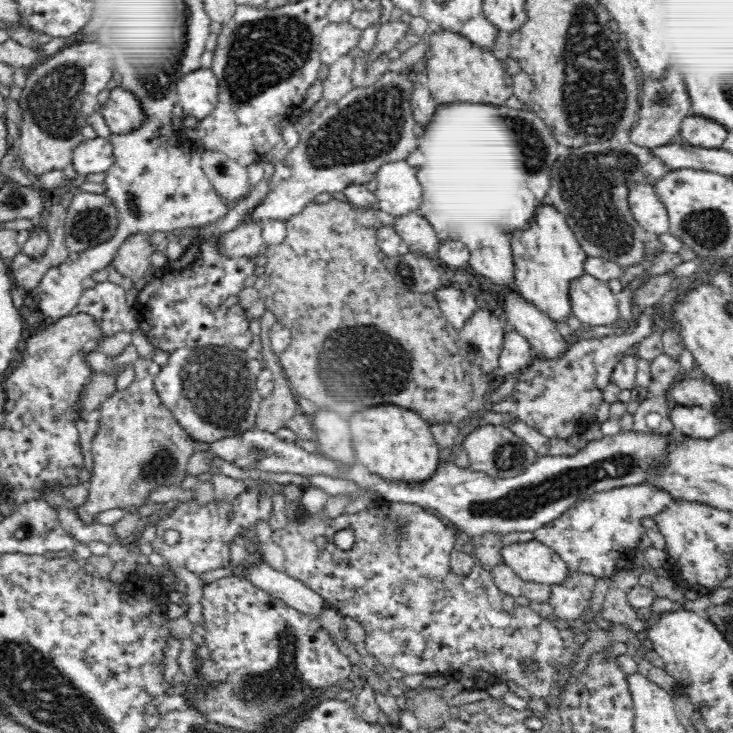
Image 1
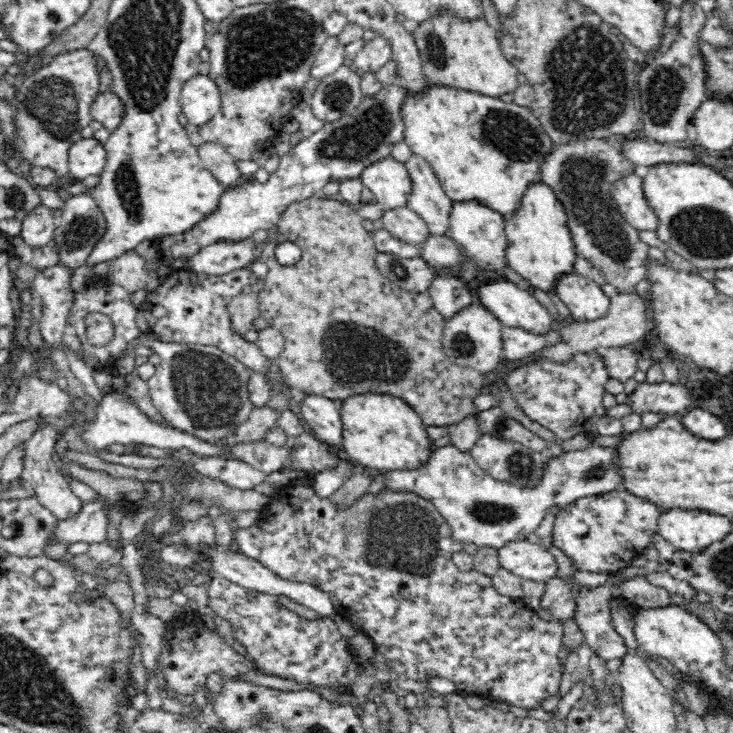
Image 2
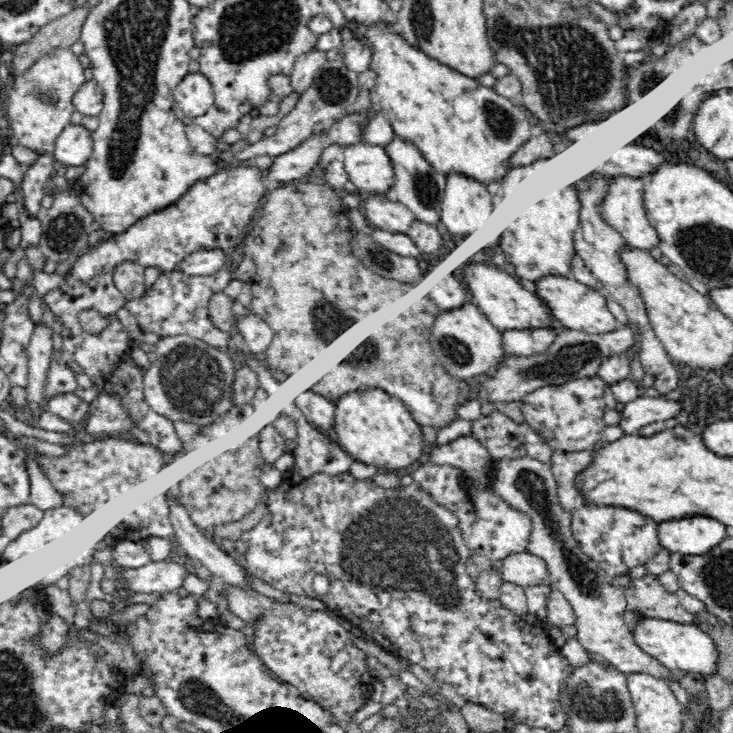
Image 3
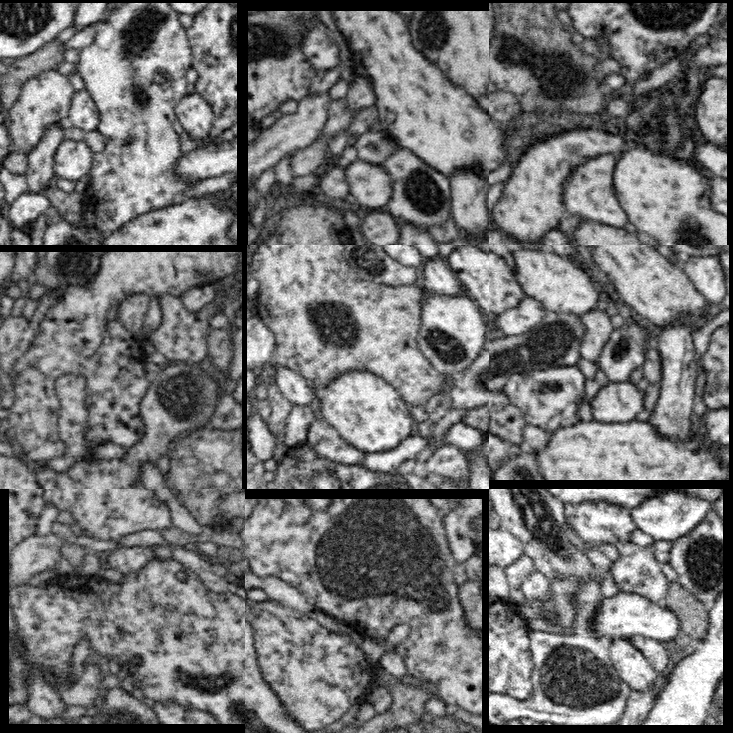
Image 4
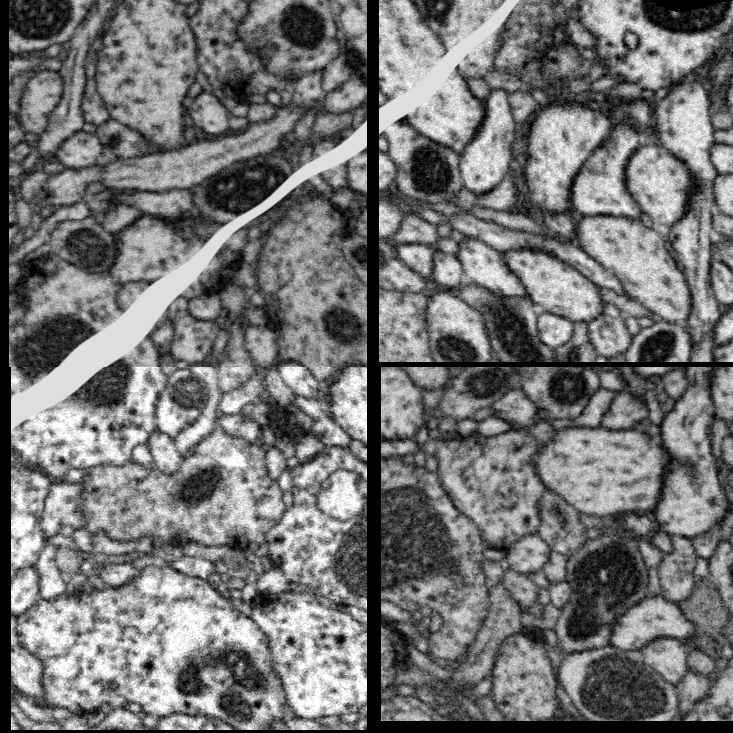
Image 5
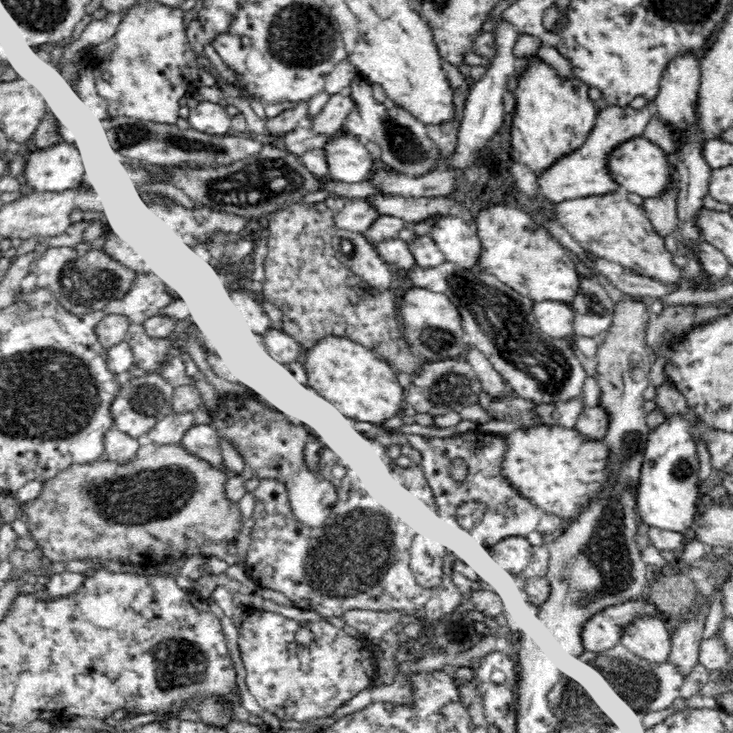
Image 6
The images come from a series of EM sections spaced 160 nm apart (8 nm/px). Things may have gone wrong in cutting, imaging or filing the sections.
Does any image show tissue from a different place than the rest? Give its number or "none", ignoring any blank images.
none

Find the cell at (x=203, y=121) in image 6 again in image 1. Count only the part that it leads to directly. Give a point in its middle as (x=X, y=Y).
(x=198, y=92)

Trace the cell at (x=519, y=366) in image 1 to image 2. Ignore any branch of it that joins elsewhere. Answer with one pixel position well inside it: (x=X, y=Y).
(x=517, y=344)

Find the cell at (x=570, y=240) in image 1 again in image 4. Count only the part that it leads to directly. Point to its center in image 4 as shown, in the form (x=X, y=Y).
(x=532, y=204)

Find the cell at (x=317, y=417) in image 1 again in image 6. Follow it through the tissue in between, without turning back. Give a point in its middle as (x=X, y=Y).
(x=284, y=350)

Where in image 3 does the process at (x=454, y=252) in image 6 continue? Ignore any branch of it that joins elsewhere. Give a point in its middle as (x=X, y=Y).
(x=498, y=294)

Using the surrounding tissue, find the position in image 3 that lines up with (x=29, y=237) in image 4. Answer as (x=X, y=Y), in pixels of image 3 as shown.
(x=28, y=222)

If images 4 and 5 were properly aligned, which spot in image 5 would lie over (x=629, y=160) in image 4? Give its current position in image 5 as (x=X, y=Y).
(x=651, y=156)

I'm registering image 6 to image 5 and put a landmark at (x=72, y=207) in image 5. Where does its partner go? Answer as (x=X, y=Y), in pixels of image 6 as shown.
(x=56, y=234)

